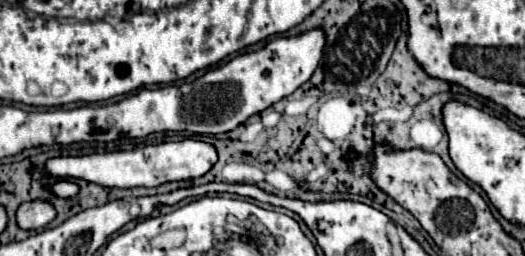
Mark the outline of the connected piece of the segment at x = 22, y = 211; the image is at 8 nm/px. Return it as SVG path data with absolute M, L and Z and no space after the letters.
M47 201L23 203L17 209L17 225L21 229L43 229L55 219L55 209Z

